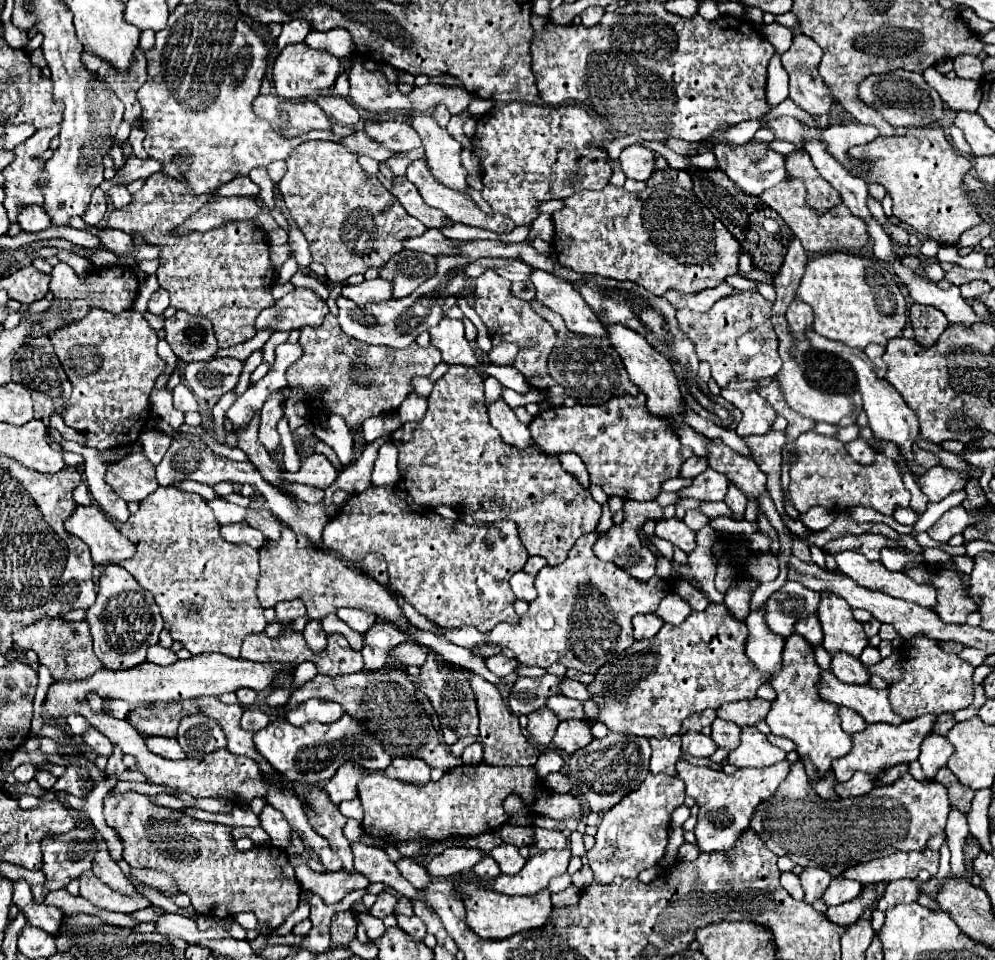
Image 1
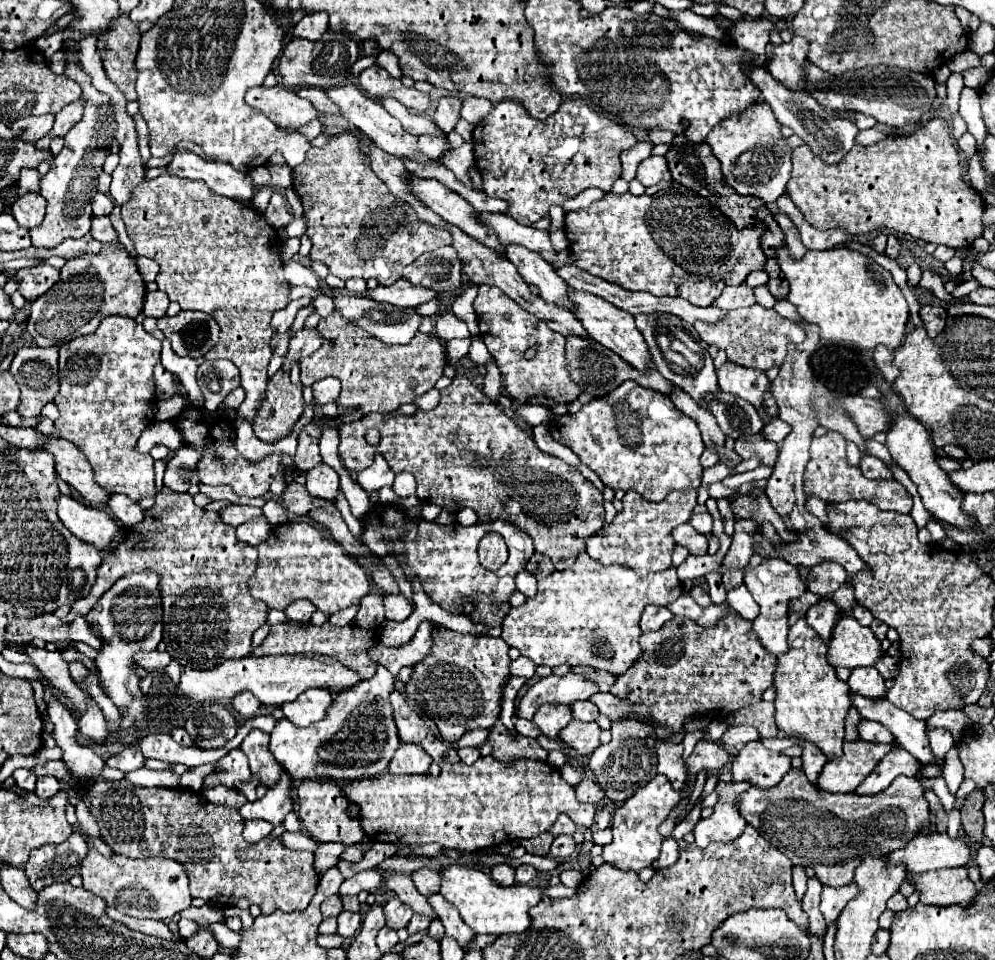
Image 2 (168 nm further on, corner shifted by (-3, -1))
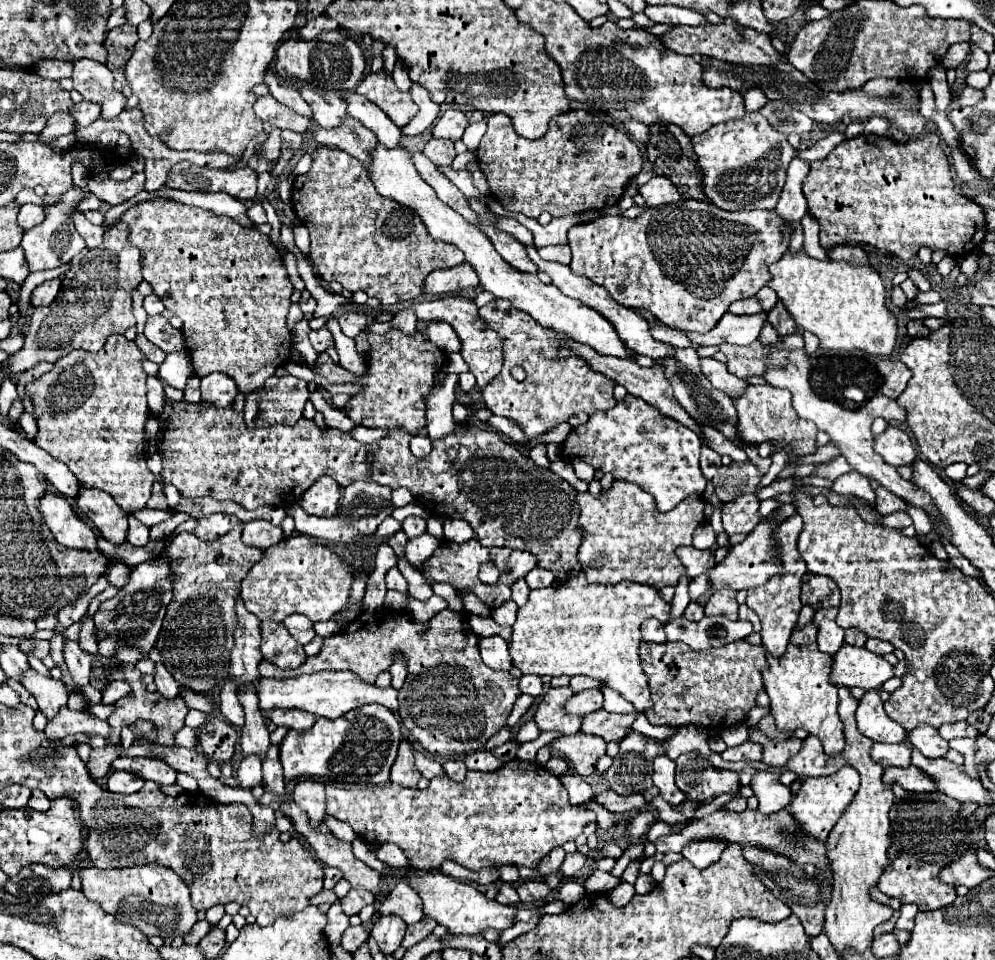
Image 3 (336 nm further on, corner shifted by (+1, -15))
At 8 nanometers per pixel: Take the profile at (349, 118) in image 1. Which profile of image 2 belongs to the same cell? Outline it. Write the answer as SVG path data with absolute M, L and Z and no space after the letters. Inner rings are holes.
M301 87L297 89L297 95L299 97L305 97L307 101L313 103L313 107L319 111L319 113L331 113L331 115L339 115L339 107L333 105L333 101L327 97L327 93L319 87Z

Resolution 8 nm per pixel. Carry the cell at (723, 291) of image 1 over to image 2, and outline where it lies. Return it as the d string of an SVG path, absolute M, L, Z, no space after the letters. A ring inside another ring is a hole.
M735 285L735 287L725 287L721 297L713 303L719 309L739 309L739 307L749 307L755 305L755 297L753 297L753 289L743 285Z

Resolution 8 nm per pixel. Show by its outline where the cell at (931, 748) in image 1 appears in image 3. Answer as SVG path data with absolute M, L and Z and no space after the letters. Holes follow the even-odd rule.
M919 725L919 727L915 727L907 737L929 759L943 757L949 751L949 743L931 725Z

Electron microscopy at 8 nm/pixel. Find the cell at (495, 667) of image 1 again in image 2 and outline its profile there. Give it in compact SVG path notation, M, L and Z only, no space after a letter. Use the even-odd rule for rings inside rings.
M522 655L511 662L511 673L513 673L515 677L525 677L525 679L531 679L531 677L535 675L535 669L537 669L535 663Z

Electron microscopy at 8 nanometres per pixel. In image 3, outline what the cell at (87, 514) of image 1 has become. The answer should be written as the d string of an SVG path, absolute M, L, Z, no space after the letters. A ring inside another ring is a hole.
M49 491L39 503L39 511L57 543L85 551L97 549L97 533L91 525L87 525L83 519L75 515L75 511L63 495Z

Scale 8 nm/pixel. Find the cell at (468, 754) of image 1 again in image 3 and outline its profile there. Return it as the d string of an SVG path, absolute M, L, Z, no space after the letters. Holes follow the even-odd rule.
M445 761L443 769L445 769L447 777L453 781L463 781L467 775L467 767L463 761Z

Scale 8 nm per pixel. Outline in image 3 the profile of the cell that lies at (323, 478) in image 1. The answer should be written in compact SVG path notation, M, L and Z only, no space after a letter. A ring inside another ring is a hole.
M319 477L301 497L299 505L319 517L335 517L339 511L341 487L331 477Z

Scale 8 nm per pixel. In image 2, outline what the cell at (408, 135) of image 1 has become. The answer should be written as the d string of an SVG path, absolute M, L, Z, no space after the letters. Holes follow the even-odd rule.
M441 131L437 135L421 135L419 137L419 149L429 155L431 159L439 159L445 151L445 141L447 141L447 135Z

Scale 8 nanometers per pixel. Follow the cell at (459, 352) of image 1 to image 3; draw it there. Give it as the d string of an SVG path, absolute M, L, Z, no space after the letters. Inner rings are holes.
M431 321L427 325L427 339L437 345L441 351L451 353L451 351L461 351L461 341L453 327L445 321Z

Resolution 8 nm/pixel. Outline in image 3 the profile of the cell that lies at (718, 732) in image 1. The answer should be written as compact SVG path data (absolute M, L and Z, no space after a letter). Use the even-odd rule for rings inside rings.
M745 741L737 747L727 747L721 757L725 761L759 761L763 755L763 747L753 743L753 741Z

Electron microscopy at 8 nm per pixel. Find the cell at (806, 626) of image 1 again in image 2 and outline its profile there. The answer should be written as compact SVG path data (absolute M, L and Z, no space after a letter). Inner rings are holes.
M821 597L819 603L807 611L805 619L819 633L819 637L827 643L831 639L833 625L837 625L837 621L841 619L841 613L843 609L831 597Z

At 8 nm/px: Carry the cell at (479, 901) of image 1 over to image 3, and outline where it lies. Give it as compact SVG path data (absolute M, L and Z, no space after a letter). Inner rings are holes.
M409 873L407 881L417 889L425 915L435 919L439 925L445 925L449 933L453 935L481 935L487 929L503 931L507 927L515 925L515 907L513 905L501 905L497 901L487 899L479 889L475 889L471 883L457 881L449 875L435 875L435 873Z

